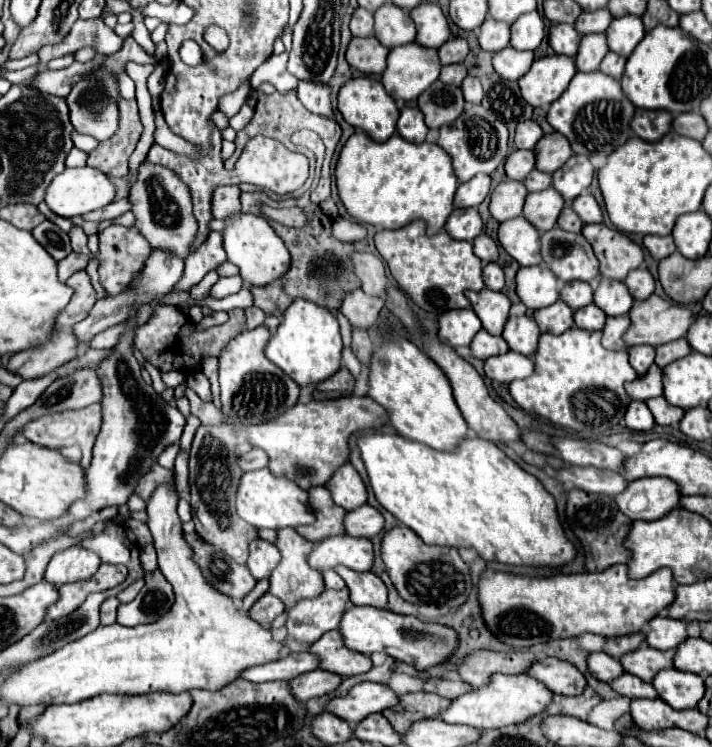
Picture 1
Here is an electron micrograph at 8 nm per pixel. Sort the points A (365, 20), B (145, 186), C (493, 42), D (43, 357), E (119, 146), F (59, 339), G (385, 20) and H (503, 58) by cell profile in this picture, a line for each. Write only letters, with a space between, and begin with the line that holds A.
A
B
C
D F
E
G
H

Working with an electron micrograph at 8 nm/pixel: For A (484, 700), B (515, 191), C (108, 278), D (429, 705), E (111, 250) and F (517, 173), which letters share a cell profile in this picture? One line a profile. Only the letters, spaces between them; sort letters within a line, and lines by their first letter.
A
B
C E
D
F

